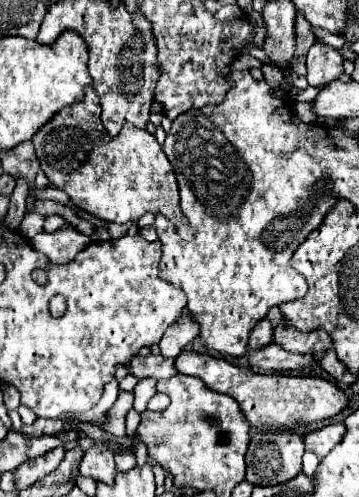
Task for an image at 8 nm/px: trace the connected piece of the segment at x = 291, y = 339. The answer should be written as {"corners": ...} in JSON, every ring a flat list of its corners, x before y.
{"corners":[[282,321,278,327,274,327,274,343,280,345,286,351,294,353,312,353,318,341,324,341,324,351,330,349,330,337,324,331,310,331,302,333,288,321]]}

